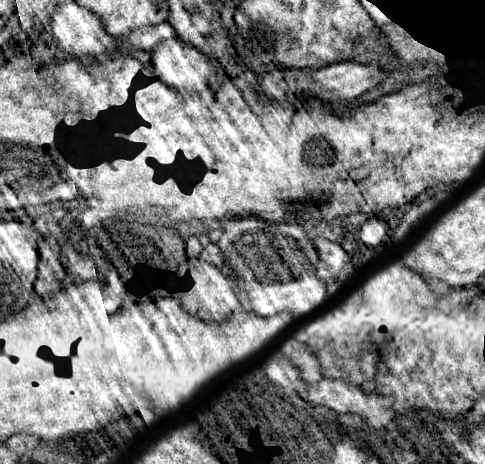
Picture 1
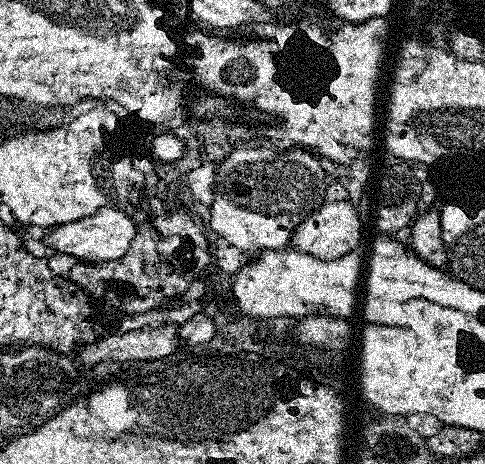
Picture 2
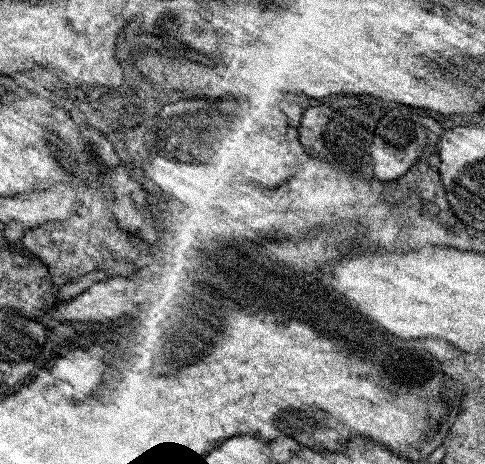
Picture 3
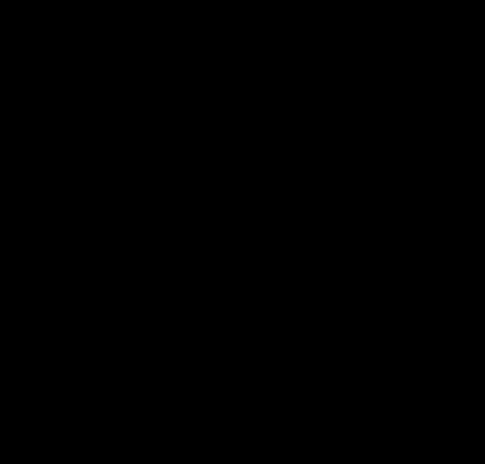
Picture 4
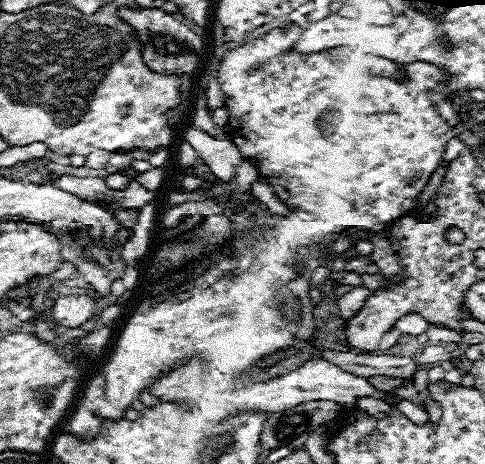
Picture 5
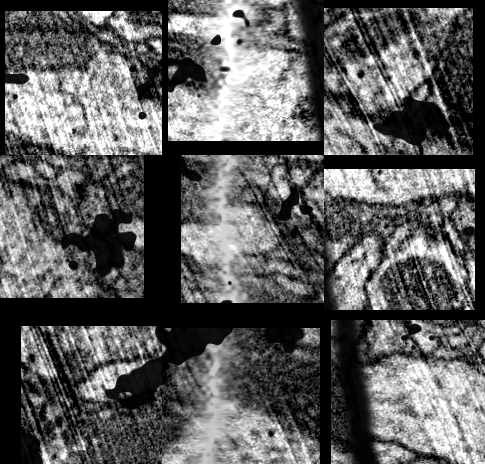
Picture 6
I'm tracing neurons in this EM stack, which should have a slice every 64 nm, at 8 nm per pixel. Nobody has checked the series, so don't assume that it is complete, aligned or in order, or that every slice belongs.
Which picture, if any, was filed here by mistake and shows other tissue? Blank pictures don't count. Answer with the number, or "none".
5

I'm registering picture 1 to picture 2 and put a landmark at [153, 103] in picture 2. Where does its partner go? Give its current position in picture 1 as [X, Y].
[393, 189]

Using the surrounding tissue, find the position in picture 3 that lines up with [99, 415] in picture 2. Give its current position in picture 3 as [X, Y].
[67, 379]

